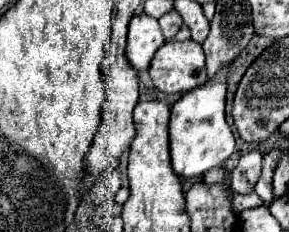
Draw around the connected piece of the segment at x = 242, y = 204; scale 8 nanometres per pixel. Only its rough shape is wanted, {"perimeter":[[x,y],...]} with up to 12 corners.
{"perimeter":[[232,188],[234,214],[248,210],[252,206],[262,206],[262,200],[250,194],[236,194]]}

